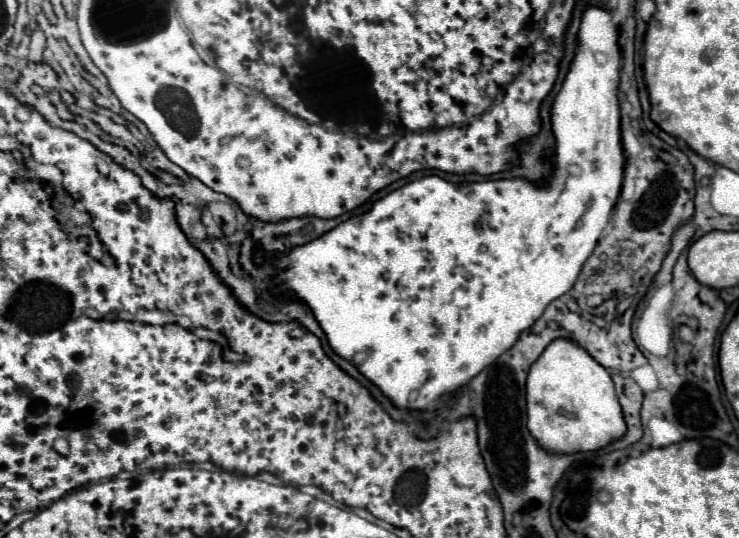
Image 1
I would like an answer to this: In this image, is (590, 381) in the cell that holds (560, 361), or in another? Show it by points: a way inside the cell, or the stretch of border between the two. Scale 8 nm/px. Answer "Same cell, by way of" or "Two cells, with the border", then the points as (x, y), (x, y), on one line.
Same cell, by way of (577, 369)

